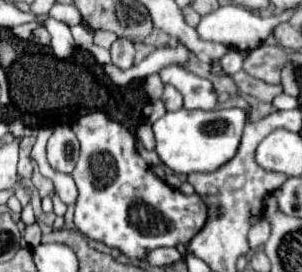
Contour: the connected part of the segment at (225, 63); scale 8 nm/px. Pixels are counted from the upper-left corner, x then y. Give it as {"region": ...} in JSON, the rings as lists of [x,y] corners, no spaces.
{"region":[[[229,49],[219,63],[221,63],[221,67],[223,67],[223,71],[225,71],[227,75],[235,75],[237,71],[241,71],[243,55],[241,55],[239,51],[235,51],[235,49]]]}

